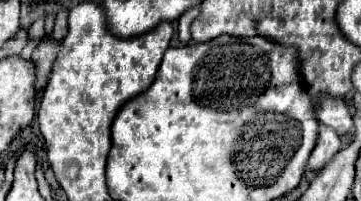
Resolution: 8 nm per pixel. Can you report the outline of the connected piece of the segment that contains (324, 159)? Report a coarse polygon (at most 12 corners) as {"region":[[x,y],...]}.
{"region":[[319,128],[307,168],[319,172],[341,150],[339,136]]}

